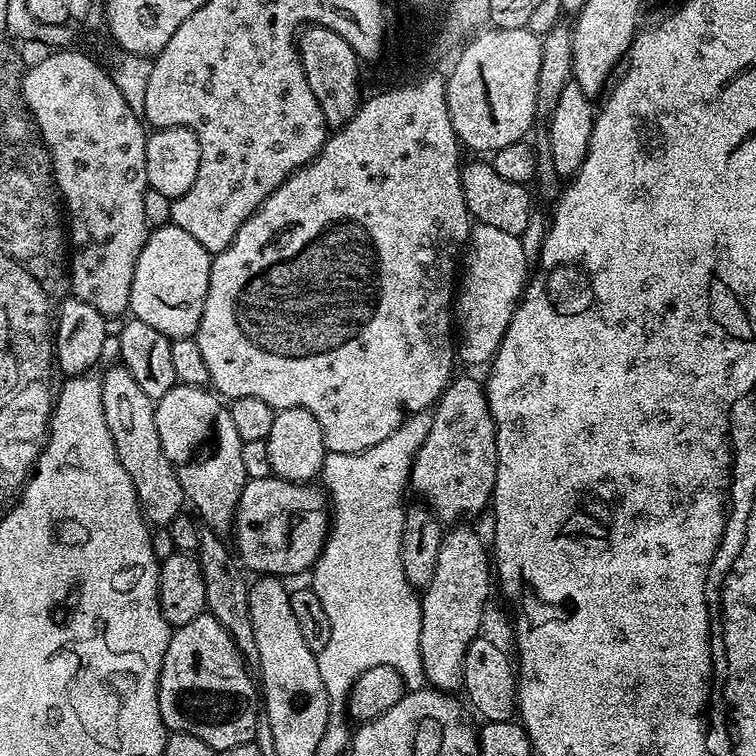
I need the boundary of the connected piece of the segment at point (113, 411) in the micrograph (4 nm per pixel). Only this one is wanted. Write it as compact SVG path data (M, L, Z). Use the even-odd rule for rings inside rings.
M119 362L113 364L113 368L106 369L100 380L106 426L110 426L110 438L114 438L114 450L118 454L118 462L122 462L122 470L126 470L126 474L130 474L130 482L134 482L134 494L138 498L144 519L152 526L167 526L174 517L185 511L186 501L182 482L178 482L170 458L166 458L166 450L162 450L162 438L158 438L158 422L154 422L155 403L140 389L138 382L134 382L130 370L126 370Z

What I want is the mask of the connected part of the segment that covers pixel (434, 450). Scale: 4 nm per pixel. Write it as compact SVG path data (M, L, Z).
M457 375L434 405L430 434L412 458L411 491L421 496L423 503L432 509L442 522L460 522L463 516L472 516L489 507L496 481L496 427L490 414L488 394L483 383L472 376Z

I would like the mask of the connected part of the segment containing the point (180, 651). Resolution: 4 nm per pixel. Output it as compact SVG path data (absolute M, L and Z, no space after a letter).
M199 616L194 618L194 622L186 622L186 626L173 631L166 646L166 654L162 658L158 682L158 710L169 732L194 734L197 738L202 738L206 746L216 749L217 753L230 746L242 746L242 742L253 742L256 725L262 716L258 684L240 655L238 646L234 646L230 634L226 634L224 627L213 616Z

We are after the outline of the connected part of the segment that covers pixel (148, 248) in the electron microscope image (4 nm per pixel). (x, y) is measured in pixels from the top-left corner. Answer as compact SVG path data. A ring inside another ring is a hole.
M169 222L163 224L161 228L152 228L134 266L134 282L130 286L128 303L131 315L146 322L146 326L154 326L154 330L158 330L166 337L195 337L200 325L202 306L206 302L206 290L210 286L212 257L213 253L207 252L195 238L190 238L190 234L186 234L186 230L182 230L177 224Z

